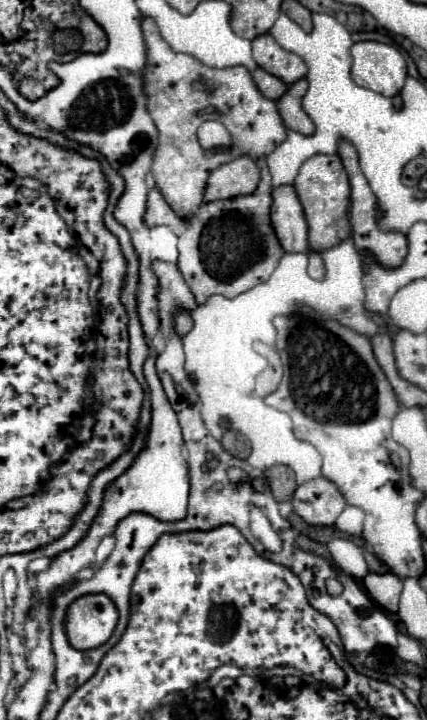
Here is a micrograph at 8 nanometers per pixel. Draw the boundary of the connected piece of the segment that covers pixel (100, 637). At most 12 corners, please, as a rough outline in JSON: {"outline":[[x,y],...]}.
{"outline":[[81,597],[67,611],[69,643],[95,649],[111,637],[117,607]]}

